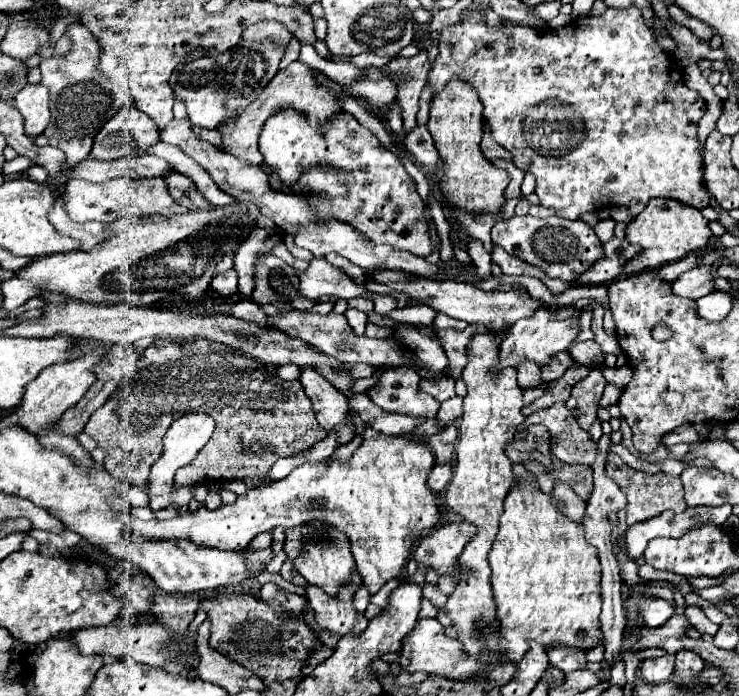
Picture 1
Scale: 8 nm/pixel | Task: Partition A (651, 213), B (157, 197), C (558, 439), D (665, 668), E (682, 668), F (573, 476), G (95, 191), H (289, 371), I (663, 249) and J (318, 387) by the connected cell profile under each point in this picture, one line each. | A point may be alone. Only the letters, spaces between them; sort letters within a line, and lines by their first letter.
A I
B G
C
D
E
F
H
J

